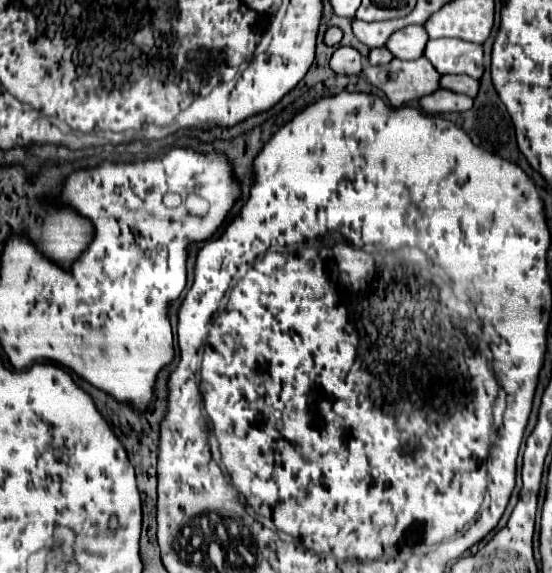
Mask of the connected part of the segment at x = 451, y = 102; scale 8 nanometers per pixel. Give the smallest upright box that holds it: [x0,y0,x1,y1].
[419,88,473,114]

